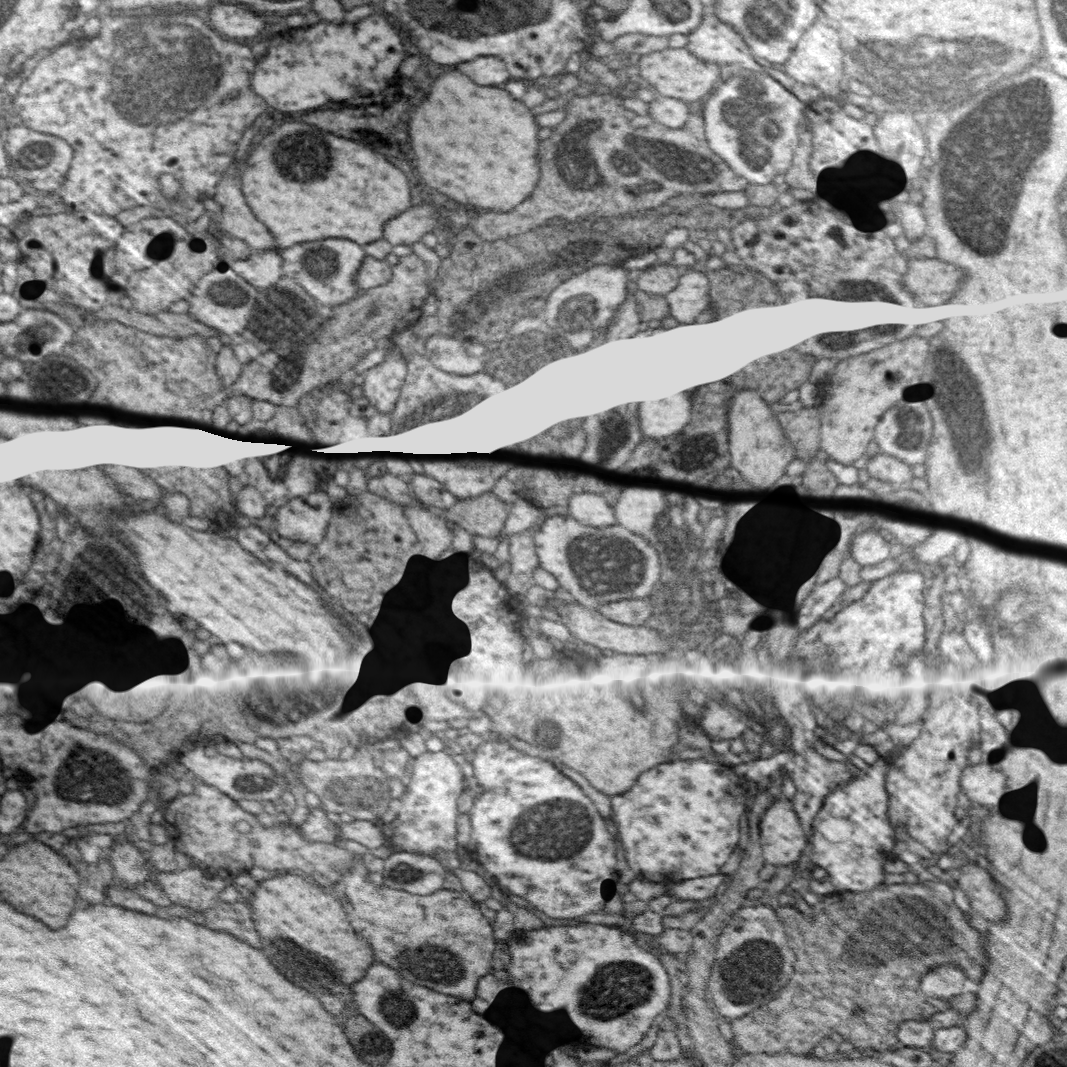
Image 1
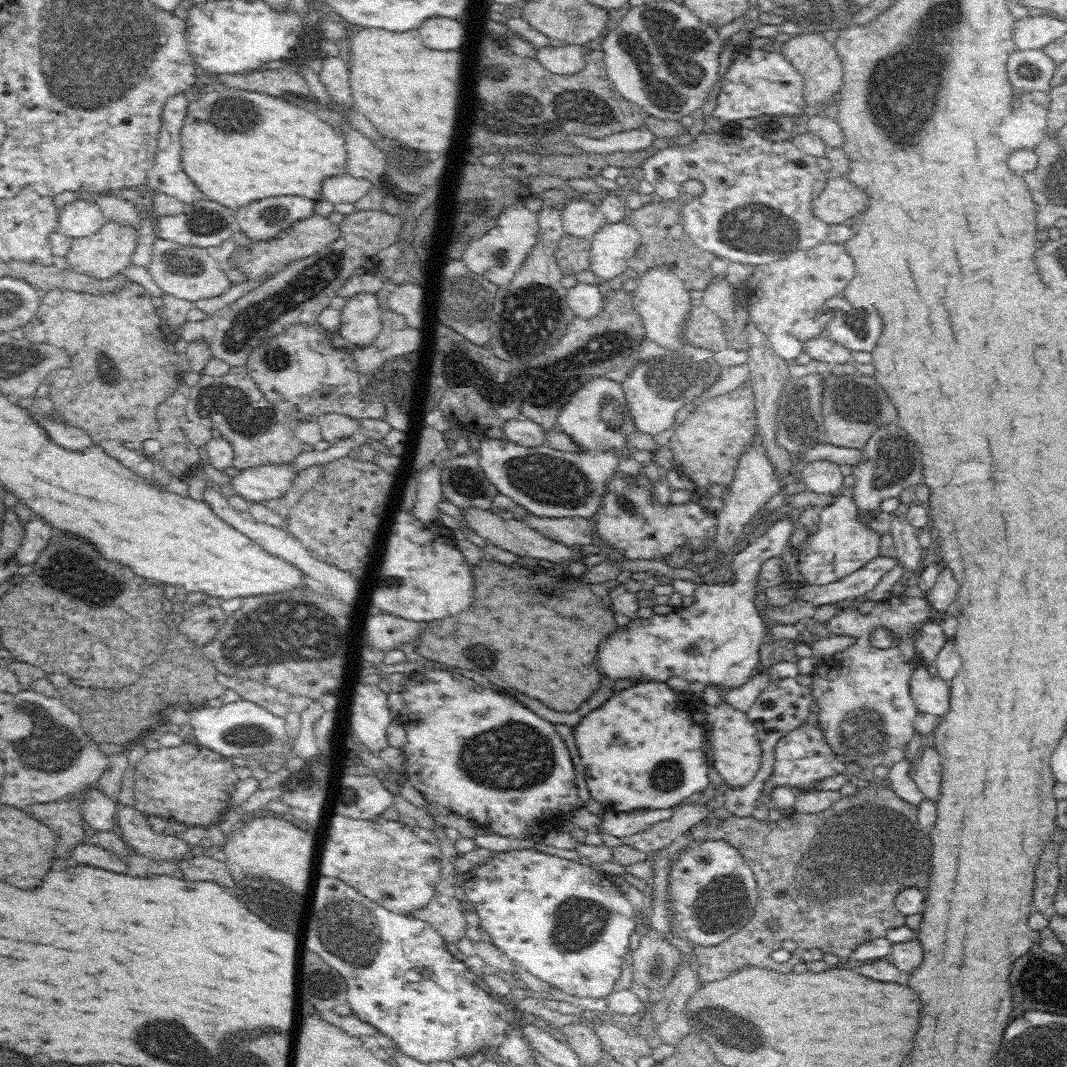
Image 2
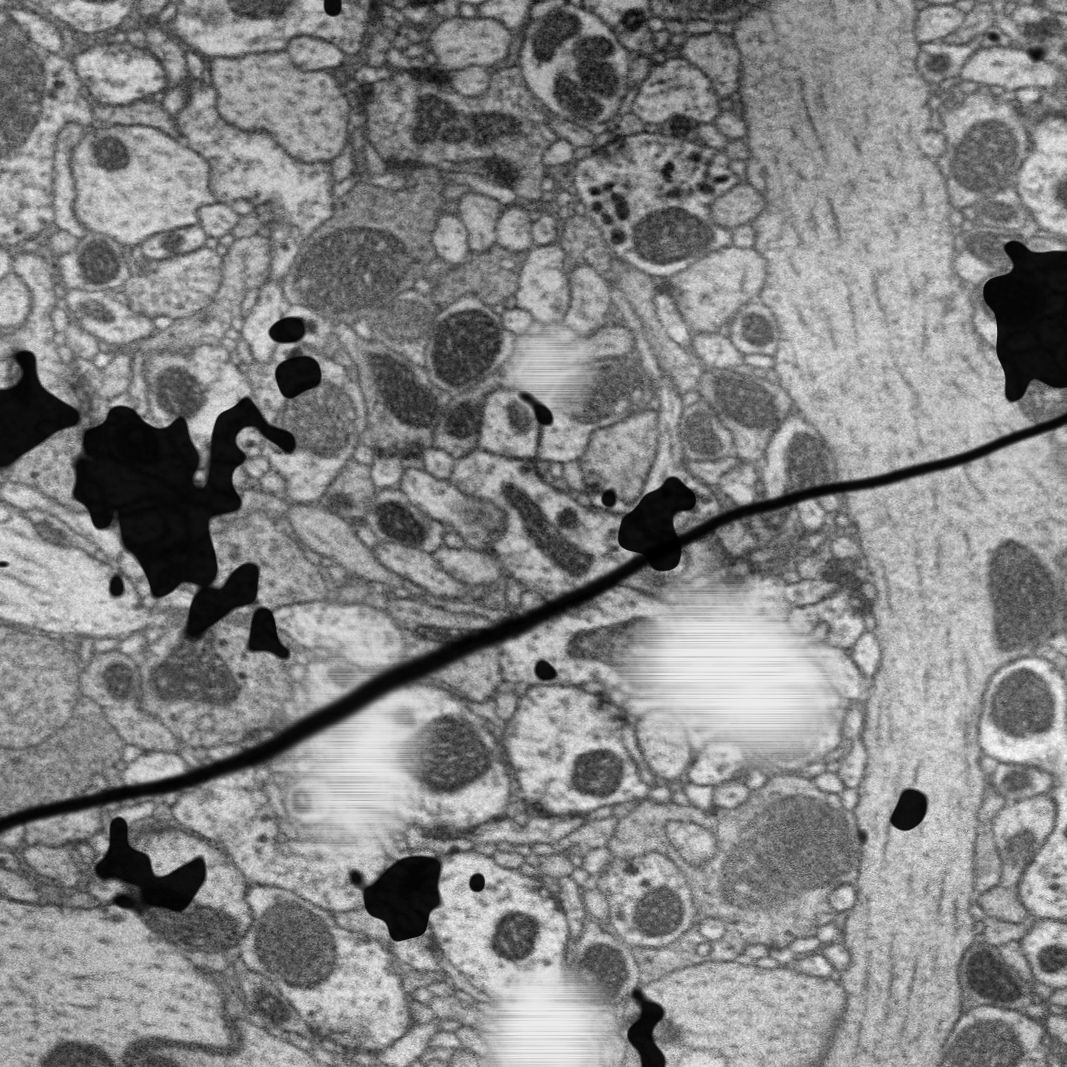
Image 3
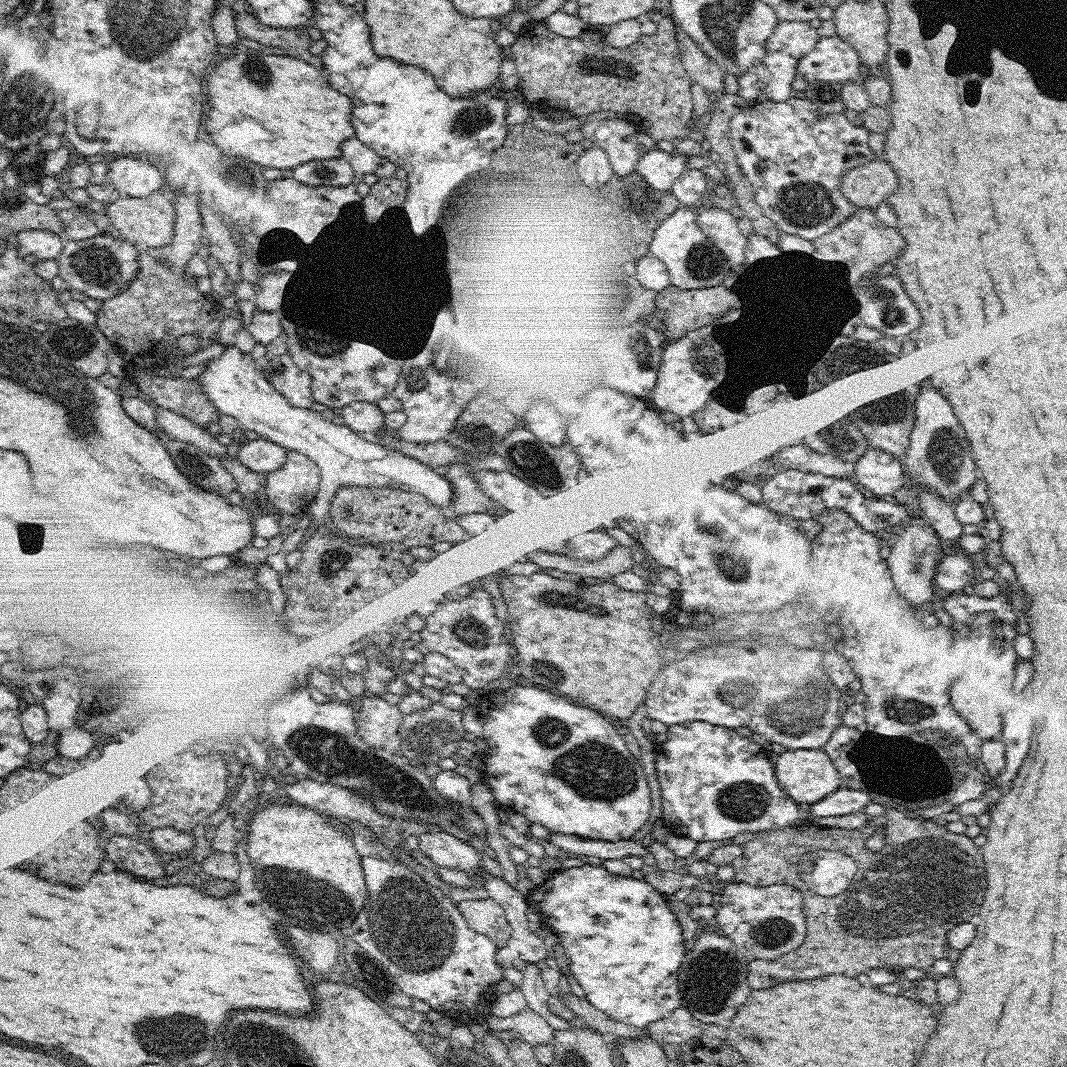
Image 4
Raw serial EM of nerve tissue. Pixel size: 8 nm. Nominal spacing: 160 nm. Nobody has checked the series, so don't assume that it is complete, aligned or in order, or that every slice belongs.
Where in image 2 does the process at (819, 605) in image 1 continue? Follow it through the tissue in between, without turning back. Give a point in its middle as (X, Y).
(715, 643)

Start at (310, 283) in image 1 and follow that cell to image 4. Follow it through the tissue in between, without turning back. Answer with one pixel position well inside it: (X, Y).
(337, 173)

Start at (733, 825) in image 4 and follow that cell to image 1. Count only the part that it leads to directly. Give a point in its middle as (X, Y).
(679, 822)

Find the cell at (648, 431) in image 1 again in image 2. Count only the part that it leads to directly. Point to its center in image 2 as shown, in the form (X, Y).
(585, 302)

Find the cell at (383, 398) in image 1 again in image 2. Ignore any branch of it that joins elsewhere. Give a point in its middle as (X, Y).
(360, 319)

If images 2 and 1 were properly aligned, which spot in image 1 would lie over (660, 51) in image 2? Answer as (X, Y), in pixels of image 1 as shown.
(754, 112)

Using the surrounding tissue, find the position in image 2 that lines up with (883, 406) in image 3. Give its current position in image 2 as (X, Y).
(979, 405)

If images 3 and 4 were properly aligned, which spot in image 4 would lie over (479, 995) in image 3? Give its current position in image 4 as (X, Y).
(586, 993)

